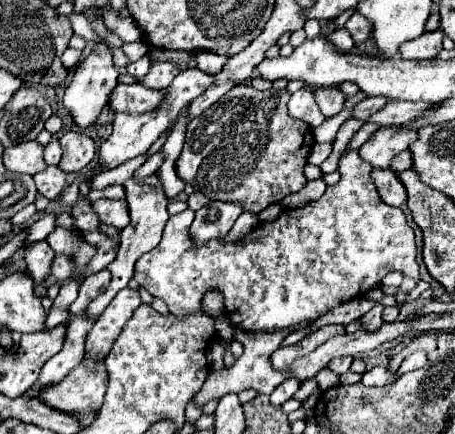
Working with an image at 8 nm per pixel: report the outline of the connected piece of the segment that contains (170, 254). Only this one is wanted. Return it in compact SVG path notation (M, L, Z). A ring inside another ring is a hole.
M356 150L344 154L338 164L340 182L332 188L328 186L322 198L302 208L284 210L274 222L262 222L244 238L230 244L210 240L194 250L188 238L194 212L184 210L174 214L164 226L162 242L136 262L134 280L152 296L162 298L172 314L180 316L200 310L202 294L210 288L218 288L224 294L224 306L232 324L250 332L280 332L308 320L318 320L332 308L358 298L362 292L363 295L370 292L390 270L402 270L418 282L420 272L416 264L414 230L400 208L392 208L380 200L370 170L370 164L362 162Z

